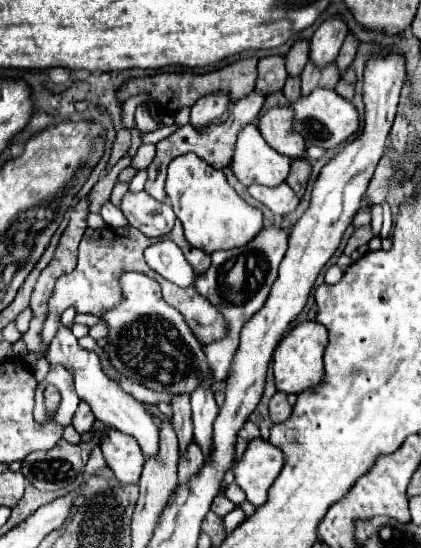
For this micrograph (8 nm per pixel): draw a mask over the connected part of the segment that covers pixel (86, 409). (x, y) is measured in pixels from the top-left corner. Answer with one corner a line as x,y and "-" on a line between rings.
81,401
77,411
75,411
75,415
73,415
73,427
75,427
75,431
83,435
83,433
87,433
93,427
93,423
95,423
95,415
93,415
91,407
85,401

